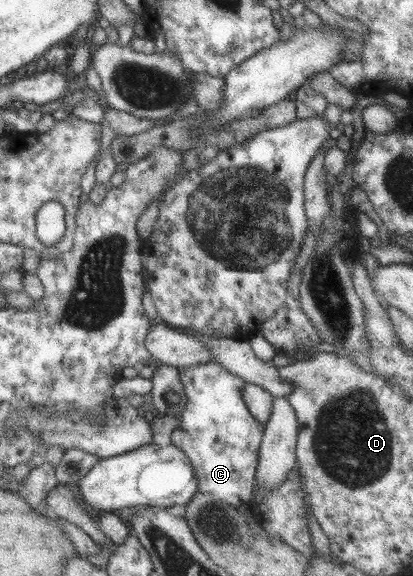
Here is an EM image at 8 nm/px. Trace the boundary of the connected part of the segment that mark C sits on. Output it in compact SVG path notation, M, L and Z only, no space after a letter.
M217 362L196 363L177 368L182 383L186 404L176 415L179 424L173 429L169 441L178 447L189 460L197 480L197 492L212 495L221 502L236 508L248 508L252 499L255 468L258 458L258 447L262 440L264 424L253 419L245 402L242 400L241 388L243 379L229 373Z

